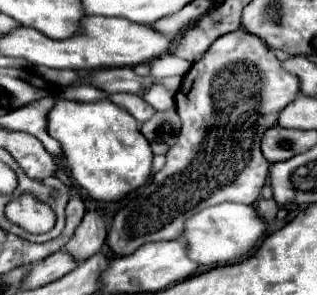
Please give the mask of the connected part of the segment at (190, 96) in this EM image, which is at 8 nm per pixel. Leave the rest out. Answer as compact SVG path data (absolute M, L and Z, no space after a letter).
M237 29L219 37L209 51L203 55L201 61L193 63L189 73L183 79L181 89L175 95L177 113L183 121L181 133L177 143L167 151L165 167L153 175L153 181L143 185L137 191L137 197L131 199L125 207L117 211L111 223L111 231L107 235L109 249L121 257L137 251L141 245L149 241L171 241L183 233L183 221L189 219L193 213L199 213L205 207L235 201L253 205L259 195L261 187L265 185L269 163L261 155L259 141L267 127L277 123L279 111L291 103L299 93L299 81L295 75L281 69L277 57L267 49L267 45L247 33L245 29Z

